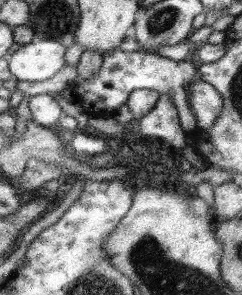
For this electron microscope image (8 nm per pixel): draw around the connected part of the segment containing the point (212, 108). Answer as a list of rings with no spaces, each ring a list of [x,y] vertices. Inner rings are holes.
[[[199,79],[187,90],[188,103],[197,119],[199,130],[211,128],[222,111],[223,99],[209,83]]]

